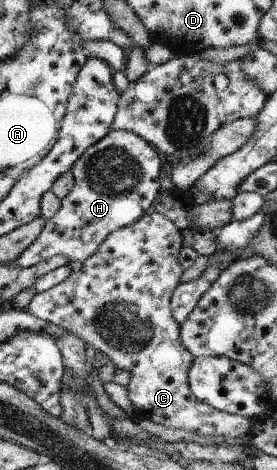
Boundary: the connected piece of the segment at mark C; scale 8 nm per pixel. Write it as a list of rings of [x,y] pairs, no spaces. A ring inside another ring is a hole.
[[[156,211],[145,214],[132,225],[111,232],[97,252],[82,263],[81,270],[71,270],[67,280],[55,284],[53,288],[36,293],[25,310],[41,320],[51,322],[85,342],[86,347],[95,348],[109,357],[116,370],[128,370],[134,377],[132,395],[135,420],[147,418],[163,424],[167,428],[181,428],[205,438],[238,438],[248,440],[251,426],[255,428],[257,417],[249,418],[239,414],[229,414],[201,403],[189,388],[189,368],[195,356],[185,348],[179,324],[171,312],[171,297],[181,284],[183,266],[179,264],[179,254],[183,248],[181,229],[169,218]]]

